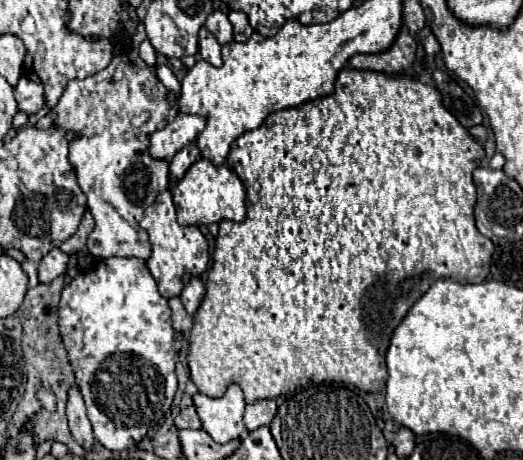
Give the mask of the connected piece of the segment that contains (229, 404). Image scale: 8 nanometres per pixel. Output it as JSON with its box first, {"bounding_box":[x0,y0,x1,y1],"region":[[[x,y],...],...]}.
{"bounding_box":[192,384,248,444],"region":[[[230,384],[228,390],[224,392],[222,398],[208,398],[208,396],[202,396],[202,394],[192,394],[192,400],[194,400],[194,406],[198,408],[198,416],[202,420],[202,428],[218,442],[218,444],[226,444],[230,440],[240,440],[248,434],[244,422],[242,422],[242,416],[244,416],[244,396],[242,396],[242,390],[238,384]]]}

